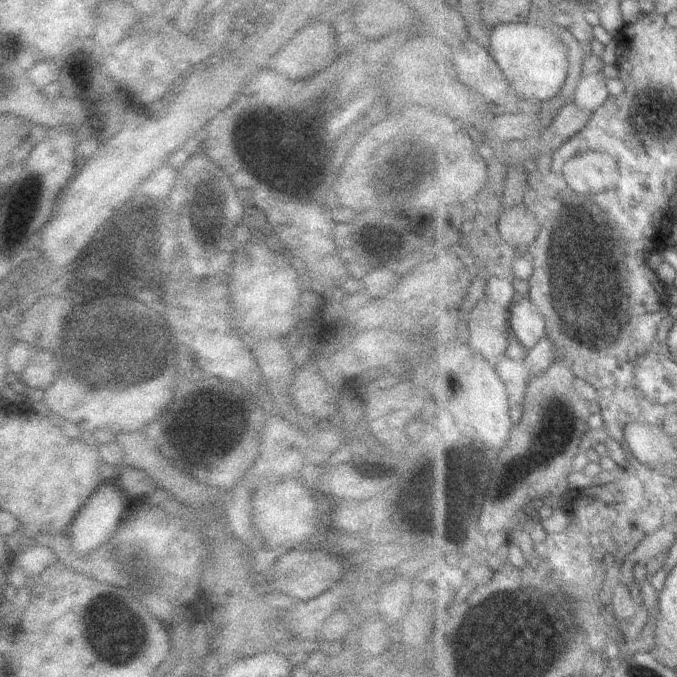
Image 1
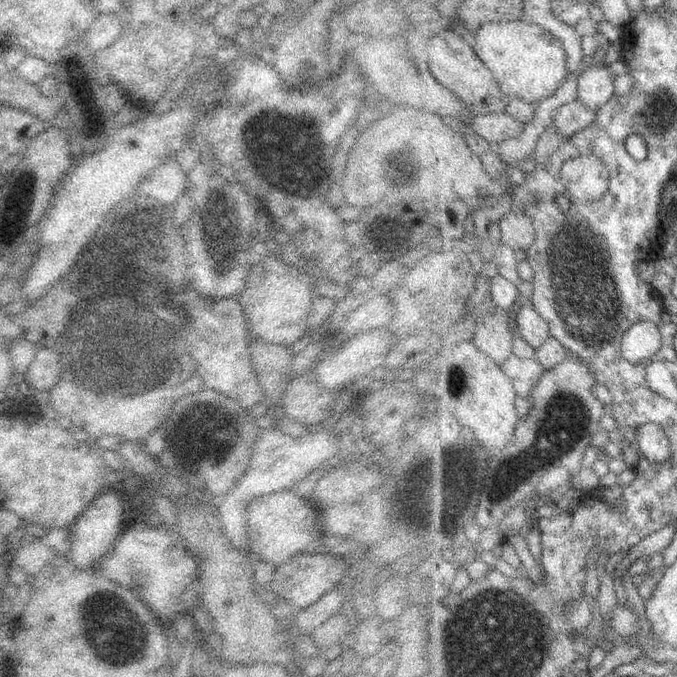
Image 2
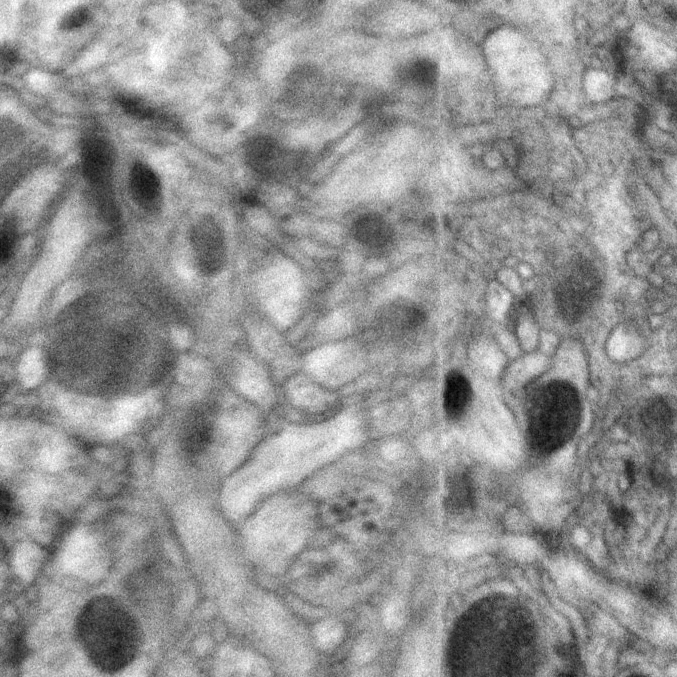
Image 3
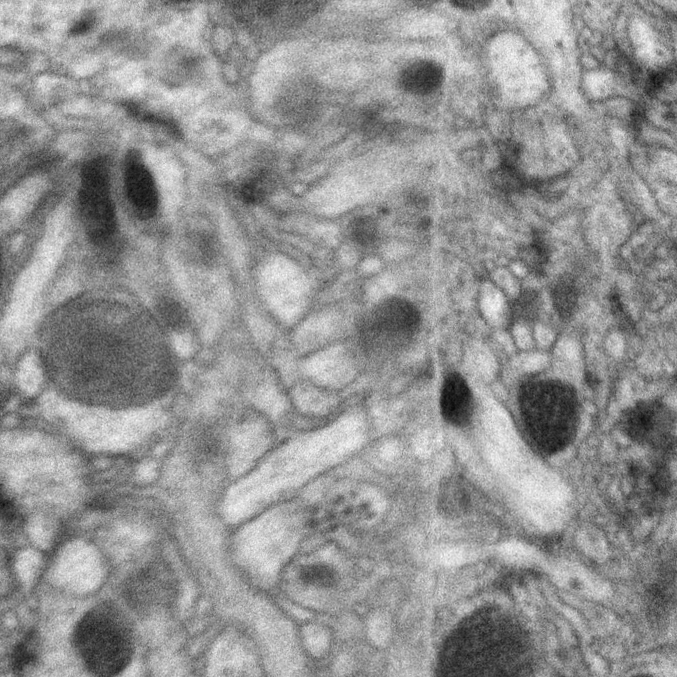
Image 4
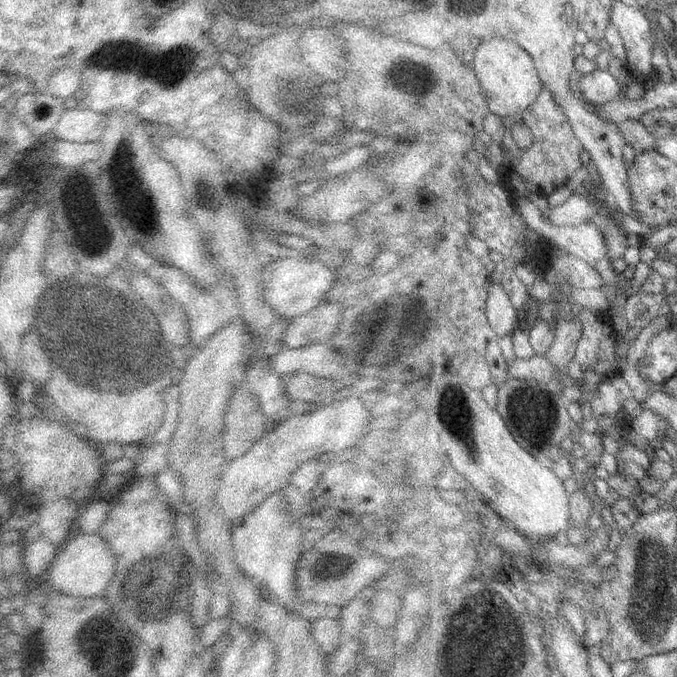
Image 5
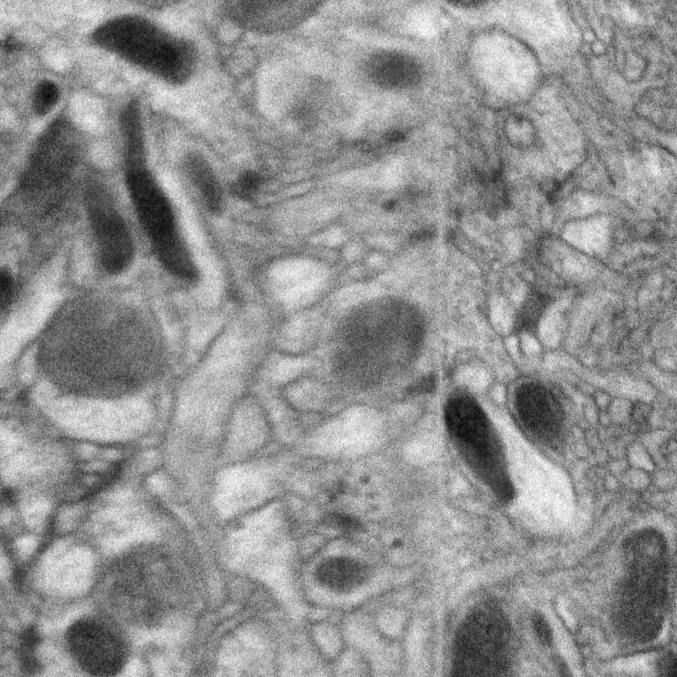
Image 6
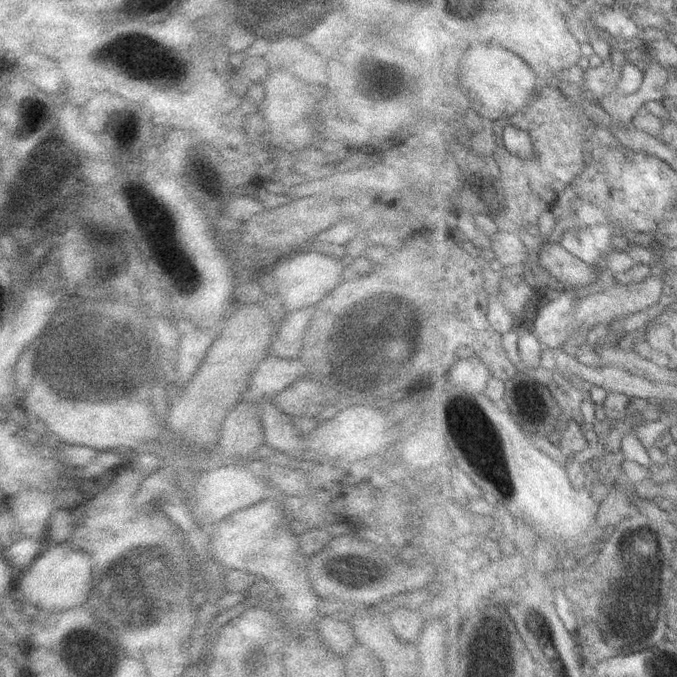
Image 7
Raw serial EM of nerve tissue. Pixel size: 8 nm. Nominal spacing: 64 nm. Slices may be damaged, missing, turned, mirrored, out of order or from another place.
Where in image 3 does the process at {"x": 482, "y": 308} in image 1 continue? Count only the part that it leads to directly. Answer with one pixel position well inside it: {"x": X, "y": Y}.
{"x": 489, "y": 361}

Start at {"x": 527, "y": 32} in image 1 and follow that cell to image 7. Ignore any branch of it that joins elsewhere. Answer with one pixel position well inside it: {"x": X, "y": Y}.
{"x": 498, "y": 83}

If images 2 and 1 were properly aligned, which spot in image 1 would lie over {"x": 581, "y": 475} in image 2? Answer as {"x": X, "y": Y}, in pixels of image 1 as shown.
{"x": 576, "y": 475}

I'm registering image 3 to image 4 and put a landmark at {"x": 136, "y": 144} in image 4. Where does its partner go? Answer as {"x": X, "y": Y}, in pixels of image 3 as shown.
{"x": 138, "y": 143}

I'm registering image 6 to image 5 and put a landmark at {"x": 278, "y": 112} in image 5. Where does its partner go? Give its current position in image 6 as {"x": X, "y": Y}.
{"x": 282, "y": 117}

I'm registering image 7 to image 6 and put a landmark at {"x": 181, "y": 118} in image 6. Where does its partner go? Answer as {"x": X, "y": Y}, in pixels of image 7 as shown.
{"x": 186, "y": 128}

